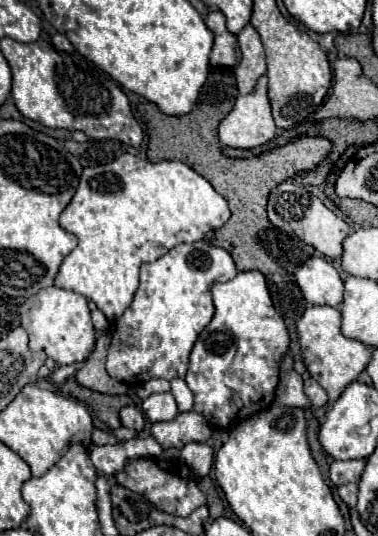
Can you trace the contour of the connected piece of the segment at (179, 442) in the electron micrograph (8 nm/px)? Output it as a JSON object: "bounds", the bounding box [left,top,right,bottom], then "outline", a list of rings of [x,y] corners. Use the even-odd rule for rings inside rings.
{"bounds":[151,411,211,449],"outline":[[[185,411],[179,413],[173,421],[153,423],[151,437],[155,437],[163,449],[181,449],[191,441],[207,441],[211,437],[211,427],[203,415],[195,411]]]}

